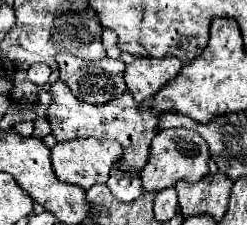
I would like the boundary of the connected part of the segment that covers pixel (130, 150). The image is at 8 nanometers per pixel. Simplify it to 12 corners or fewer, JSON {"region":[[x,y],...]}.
{"region":[[50,86],[58,142],[114,138],[122,172],[142,172],[158,114],[132,94],[94,106]]}

